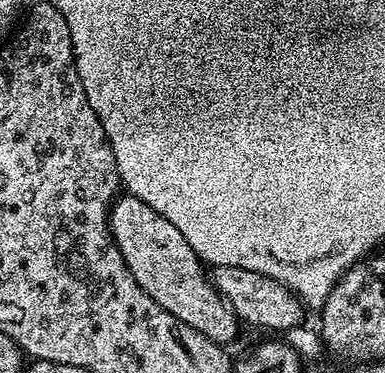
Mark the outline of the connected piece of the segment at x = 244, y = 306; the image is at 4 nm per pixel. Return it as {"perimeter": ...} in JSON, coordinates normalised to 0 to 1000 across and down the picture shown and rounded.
{"perimeter":[[[577,710],[548,718],[545,745],[556,775],[574,802],[584,802],[600,818],[603,836],[626,869],[644,874],[647,866],[655,877],[688,877],[696,887],[743,893],[792,863],[795,826],[777,796],[743,764],[683,740],[681,732],[623,721],[616,713]]]}

